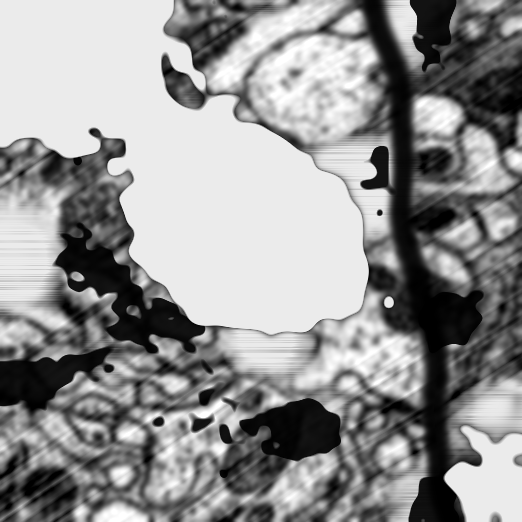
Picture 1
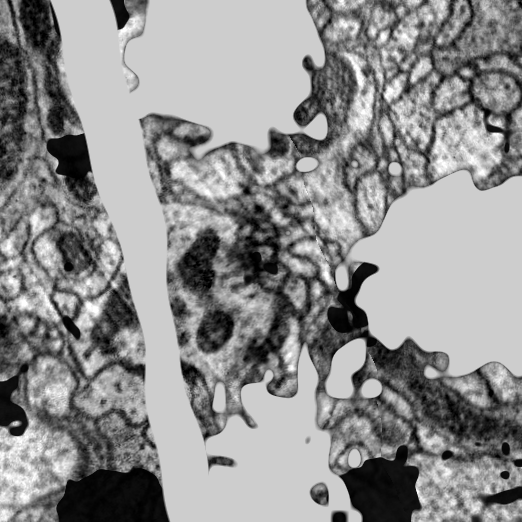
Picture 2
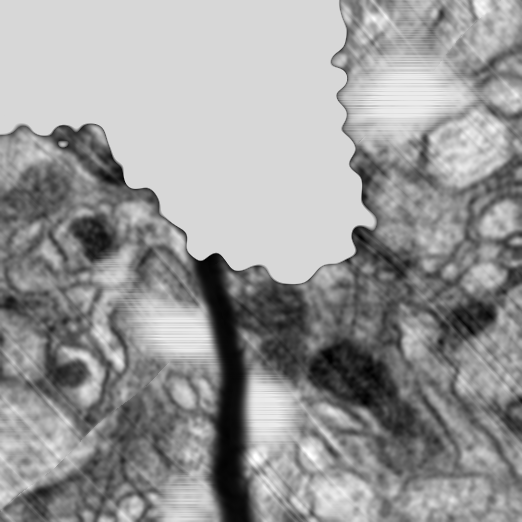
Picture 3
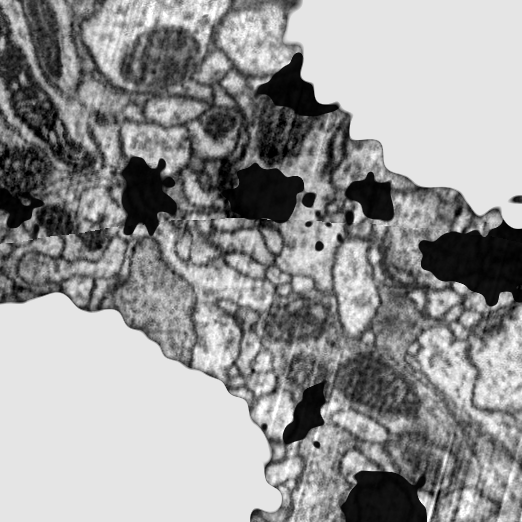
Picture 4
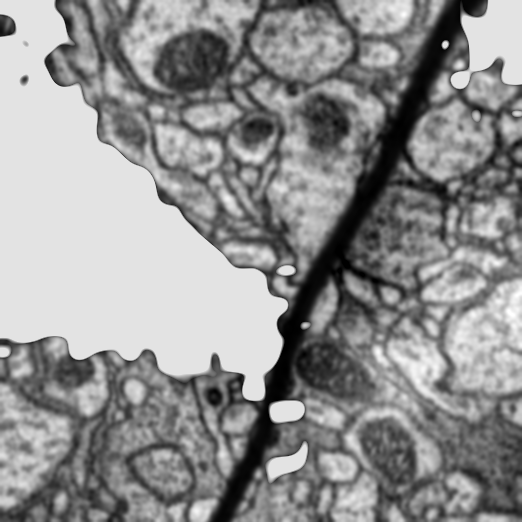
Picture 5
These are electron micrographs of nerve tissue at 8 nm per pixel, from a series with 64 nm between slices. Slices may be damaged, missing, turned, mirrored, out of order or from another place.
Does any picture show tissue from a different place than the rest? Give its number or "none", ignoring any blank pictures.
1

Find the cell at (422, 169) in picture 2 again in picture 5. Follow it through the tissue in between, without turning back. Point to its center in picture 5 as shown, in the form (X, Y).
(385, 237)

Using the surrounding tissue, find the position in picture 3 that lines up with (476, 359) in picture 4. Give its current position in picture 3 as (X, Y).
(460, 345)

